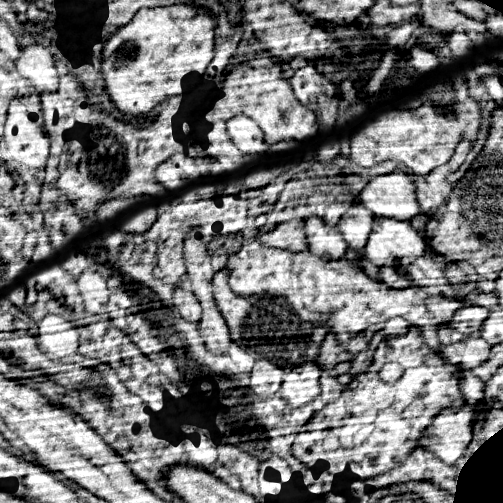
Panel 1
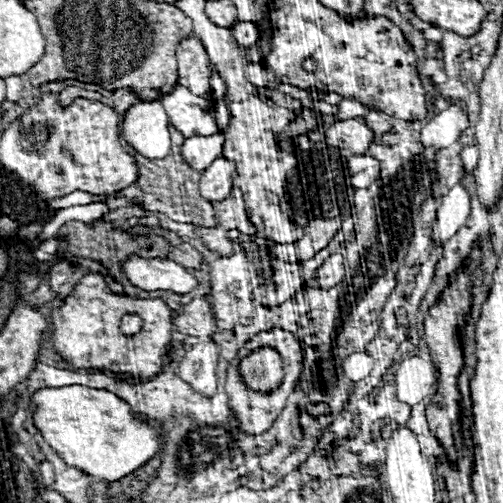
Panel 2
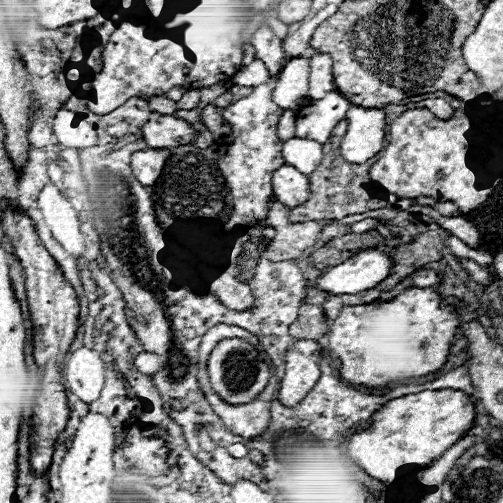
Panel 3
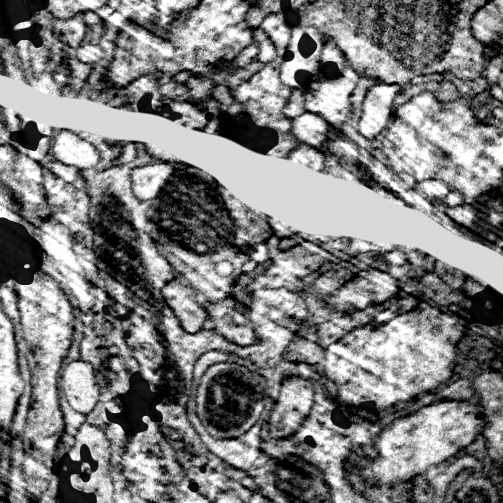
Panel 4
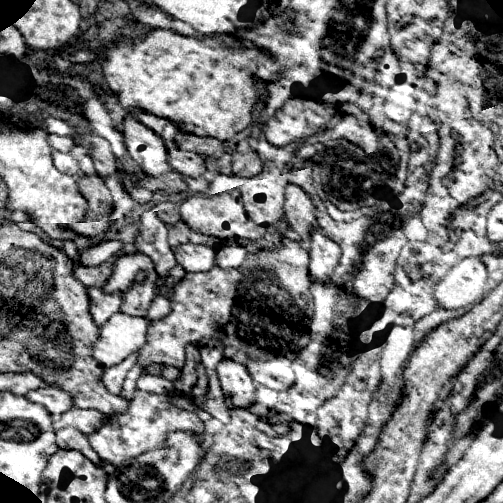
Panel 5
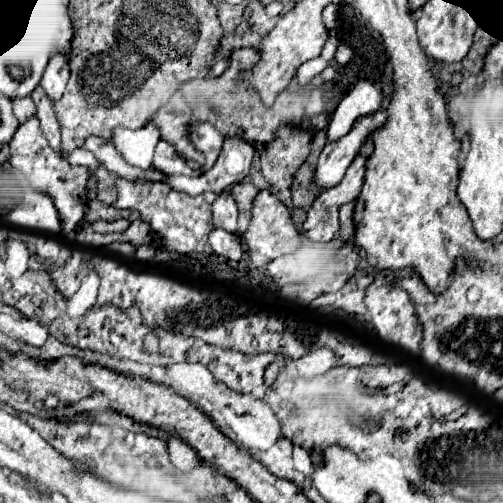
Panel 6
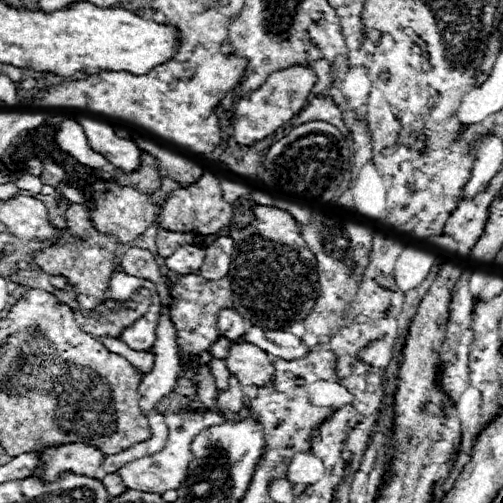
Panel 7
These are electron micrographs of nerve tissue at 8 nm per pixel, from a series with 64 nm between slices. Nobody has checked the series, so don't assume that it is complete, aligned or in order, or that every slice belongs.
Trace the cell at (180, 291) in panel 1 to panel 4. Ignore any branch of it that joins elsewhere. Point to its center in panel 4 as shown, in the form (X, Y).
(182, 299)

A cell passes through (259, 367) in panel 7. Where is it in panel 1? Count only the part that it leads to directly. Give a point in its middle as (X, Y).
(302, 384)

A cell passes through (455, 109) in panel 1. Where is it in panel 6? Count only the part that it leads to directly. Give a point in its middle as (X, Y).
(298, 35)

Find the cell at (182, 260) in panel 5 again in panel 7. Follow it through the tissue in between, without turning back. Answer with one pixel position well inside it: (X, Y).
(185, 258)

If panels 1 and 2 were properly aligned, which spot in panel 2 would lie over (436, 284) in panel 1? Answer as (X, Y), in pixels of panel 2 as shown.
(207, 62)

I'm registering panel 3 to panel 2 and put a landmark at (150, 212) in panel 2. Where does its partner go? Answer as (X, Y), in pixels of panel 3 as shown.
(353, 216)

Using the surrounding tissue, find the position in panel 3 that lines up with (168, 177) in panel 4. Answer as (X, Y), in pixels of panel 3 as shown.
(173, 162)

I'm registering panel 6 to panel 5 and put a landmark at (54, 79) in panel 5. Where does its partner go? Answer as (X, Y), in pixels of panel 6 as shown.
(386, 50)

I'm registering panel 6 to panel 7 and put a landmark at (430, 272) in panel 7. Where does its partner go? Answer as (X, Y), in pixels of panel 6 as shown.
(190, 397)

